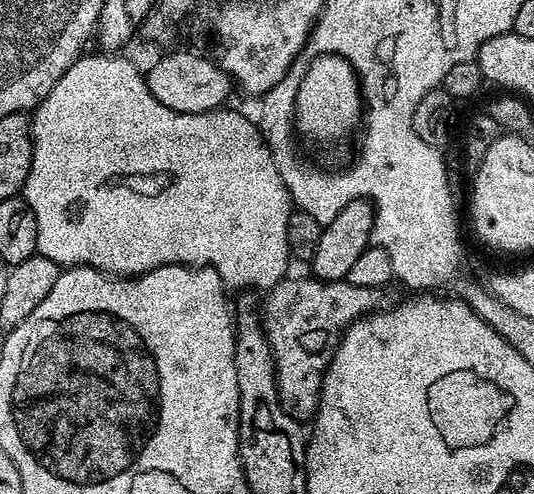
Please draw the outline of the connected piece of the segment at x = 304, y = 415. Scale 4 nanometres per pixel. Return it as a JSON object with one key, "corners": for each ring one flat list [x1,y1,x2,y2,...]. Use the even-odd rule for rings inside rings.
{"corners":[[284,278,265,293,266,301,261,301,260,315,262,329,270,343,274,355,274,369,278,371,278,397,288,415,299,422,313,421,314,413,318,411,318,399,322,393,322,379,326,376,326,368,330,364,338,343,342,340,342,333,354,321,359,320,379,307,379,289,361,288,350,284,346,280,290,280]]}

